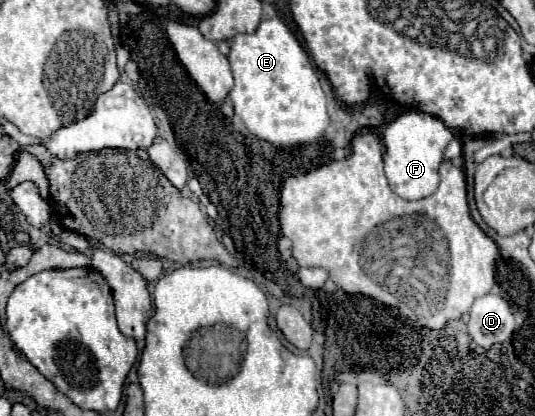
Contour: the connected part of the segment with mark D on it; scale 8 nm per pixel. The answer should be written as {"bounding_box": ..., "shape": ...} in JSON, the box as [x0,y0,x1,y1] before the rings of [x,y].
{"bounding_box":[467,294,515,348],"shape":[[[487,294],[473,304],[467,326],[475,344],[491,348],[495,342],[505,342],[513,336],[515,314],[505,296]]]}

